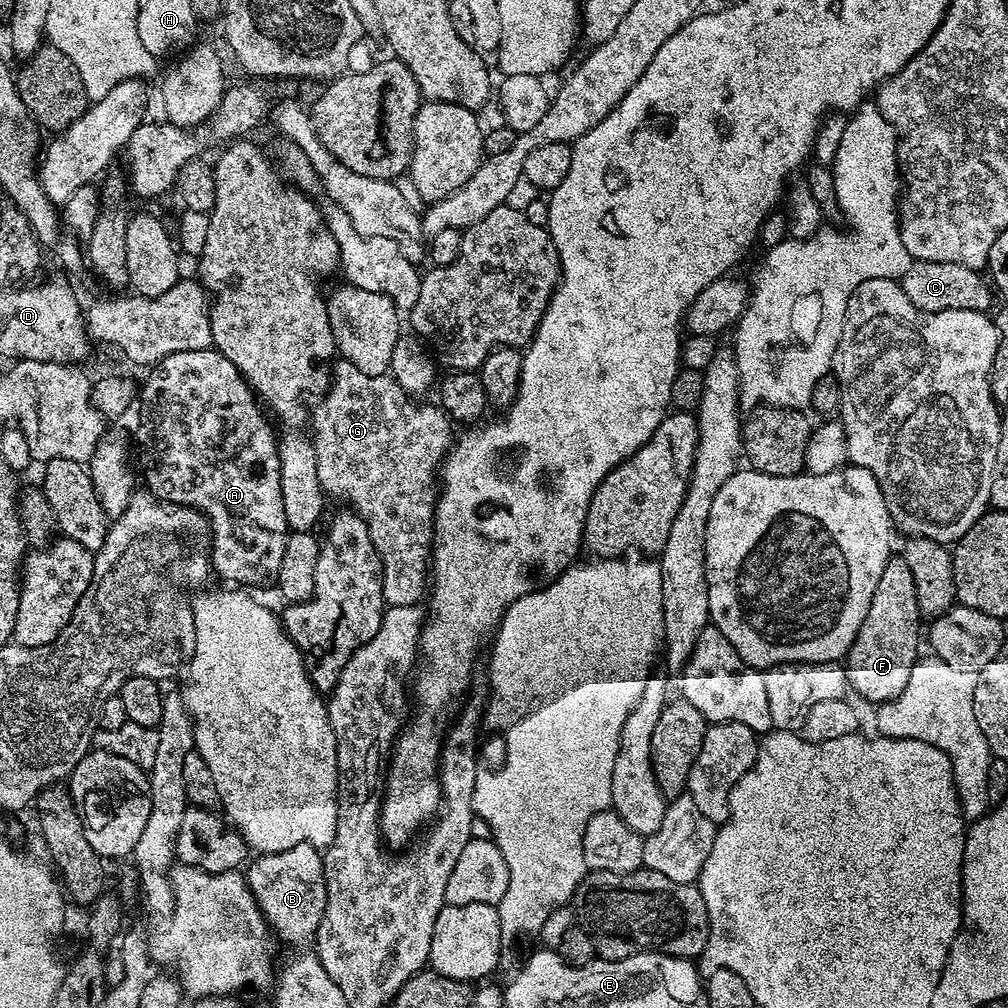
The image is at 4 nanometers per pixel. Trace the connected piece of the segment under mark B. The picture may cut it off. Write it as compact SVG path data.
M299 844L290 846L290 850L265 852L255 858L257 860L252 865L247 865L246 879L269 929L290 944L304 944L307 940L309 943L326 910L326 878L321 849L312 844Z

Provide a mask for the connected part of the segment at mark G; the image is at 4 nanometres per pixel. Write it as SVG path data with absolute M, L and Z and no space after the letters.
M341 359L339 363L337 368L331 369L328 390L321 399L324 401L310 412L318 482L325 497L345 500L348 503L345 505L366 522L382 562L385 605L394 608L419 605L423 596L425 599L430 584L438 477L444 457L454 443L454 424L448 413L435 403L415 404L417 401L391 375L371 377L362 374L346 359Z

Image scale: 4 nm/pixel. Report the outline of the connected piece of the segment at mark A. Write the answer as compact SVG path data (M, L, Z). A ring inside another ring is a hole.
M215 347L206 350L182 350L182 354L170 354L162 358L151 369L148 381L142 384L142 404L144 400L144 421L140 424L140 444L144 447L144 480L147 491L153 492L160 500L170 504L181 504L187 508L196 508L208 520L212 533L210 549L210 564L220 576L225 576L228 582L244 582L248 572L256 568L256 564L272 564L278 566L282 562L282 550L286 550L289 527L286 522L286 510L282 510L282 482L280 481L280 445L278 432L272 429L273 421L264 417L265 409L252 390L252 385L221 352Z

